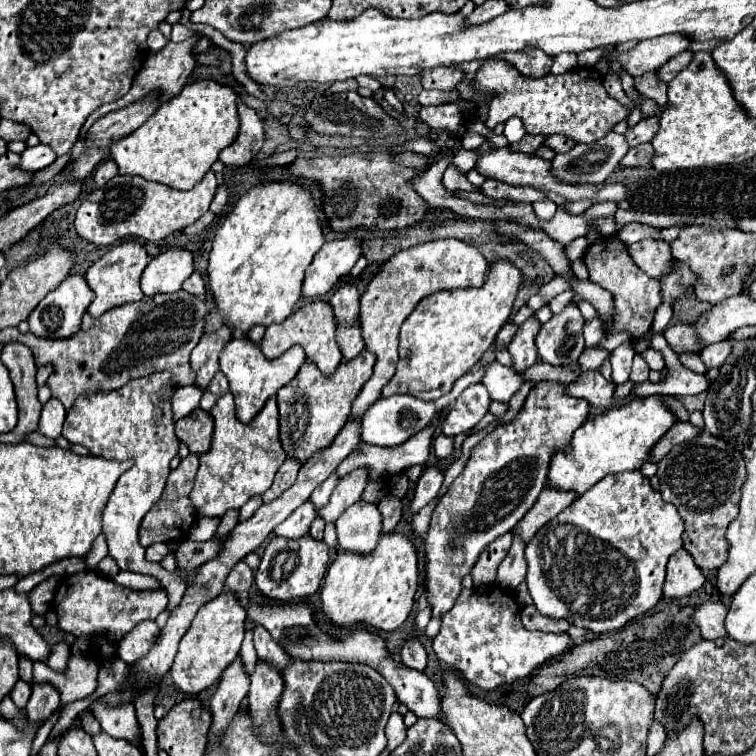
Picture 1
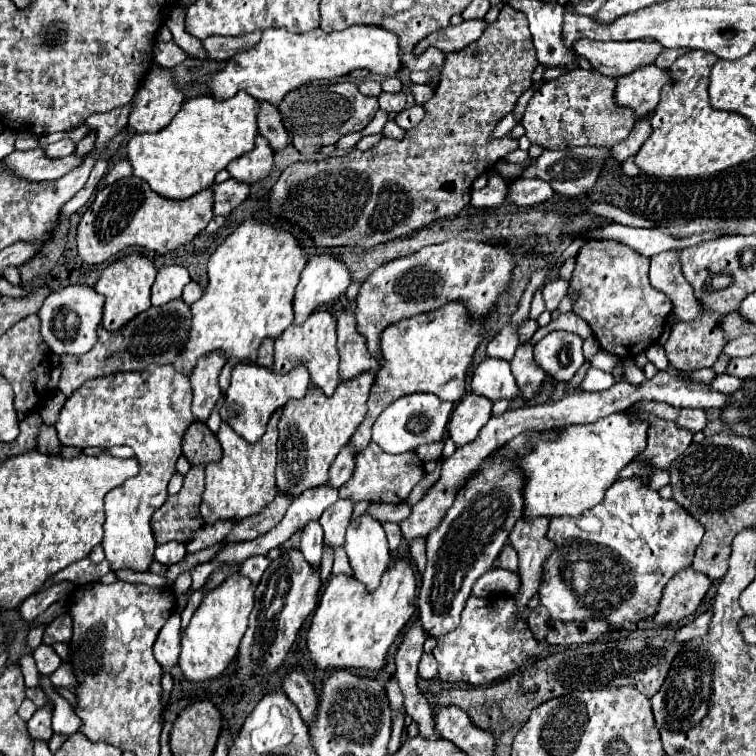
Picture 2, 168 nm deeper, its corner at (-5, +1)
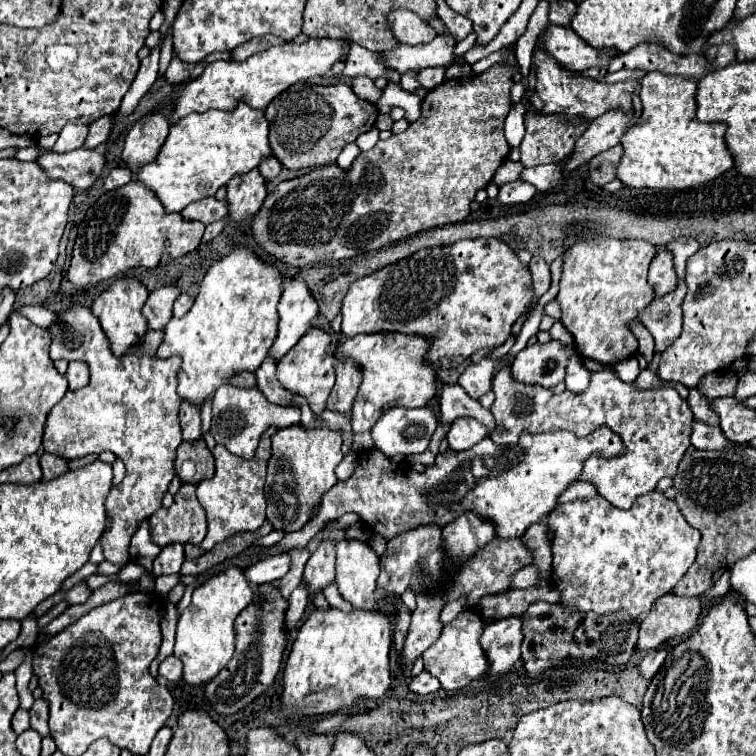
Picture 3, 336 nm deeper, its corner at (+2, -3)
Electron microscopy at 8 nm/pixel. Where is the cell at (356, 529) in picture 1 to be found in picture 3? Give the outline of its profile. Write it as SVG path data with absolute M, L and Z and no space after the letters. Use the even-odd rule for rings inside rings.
M343 539L337 543L337 585L341 595L355 609L373 609L377 577L377 553L359 539Z

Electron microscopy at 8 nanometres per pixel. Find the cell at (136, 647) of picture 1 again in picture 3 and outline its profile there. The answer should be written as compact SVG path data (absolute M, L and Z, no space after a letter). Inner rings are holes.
M175 655L165 657L159 665L159 675L171 683L177 683L181 679L181 659Z

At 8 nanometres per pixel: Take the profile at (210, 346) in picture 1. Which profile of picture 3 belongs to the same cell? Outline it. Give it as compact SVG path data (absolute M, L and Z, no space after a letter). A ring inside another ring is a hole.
M191 401L181 403L181 427L183 427L183 441L195 441L201 437L201 409L199 405L191 405Z

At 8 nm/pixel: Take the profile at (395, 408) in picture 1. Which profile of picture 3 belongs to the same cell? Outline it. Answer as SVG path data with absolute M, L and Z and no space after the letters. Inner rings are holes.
M391 407L371 427L373 443L387 457L415 455L429 447L437 429L433 407Z

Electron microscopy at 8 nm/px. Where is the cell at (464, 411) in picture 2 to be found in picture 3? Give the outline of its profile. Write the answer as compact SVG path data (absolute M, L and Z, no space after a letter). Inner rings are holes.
M459 417L451 423L447 433L449 447L453 451L467 451L487 435L487 429L473 417Z

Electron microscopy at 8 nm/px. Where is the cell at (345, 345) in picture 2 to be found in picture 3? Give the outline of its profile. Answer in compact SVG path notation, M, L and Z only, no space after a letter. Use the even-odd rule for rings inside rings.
M341 359L335 365L337 381L333 385L333 391L327 399L327 409L339 411L339 413L349 413L351 405L355 401L355 395L361 385L361 369L357 367L355 361L351 359Z

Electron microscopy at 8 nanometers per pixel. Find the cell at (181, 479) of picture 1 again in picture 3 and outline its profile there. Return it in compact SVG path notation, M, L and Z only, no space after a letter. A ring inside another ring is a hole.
M183 483L175 493L175 503L169 509L157 509L149 517L149 531L153 543L159 547L171 543L195 543L205 537L207 521L205 511L195 495L193 483Z

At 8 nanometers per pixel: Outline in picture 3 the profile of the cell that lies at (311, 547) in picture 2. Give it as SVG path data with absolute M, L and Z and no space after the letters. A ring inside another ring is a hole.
M305 581L299 583L299 587L291 593L289 597L289 609L287 609L287 621L289 621L289 631L297 627L297 623L303 617L303 611L309 603L309 585Z

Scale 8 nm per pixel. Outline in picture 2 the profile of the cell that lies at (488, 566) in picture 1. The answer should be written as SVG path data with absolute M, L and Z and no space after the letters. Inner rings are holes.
M504 545L504 549L500 551L500 565L504 567L504 569L508 569L508 571L512 571L512 573L516 573L518 571L518 555L516 555L516 551L512 549L512 545Z

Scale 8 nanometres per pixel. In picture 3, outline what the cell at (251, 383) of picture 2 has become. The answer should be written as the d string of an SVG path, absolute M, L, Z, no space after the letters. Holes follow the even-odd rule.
M221 385L215 391L213 397L213 423L211 423L211 433L217 443L225 445L233 455L251 459L261 435L265 433L267 427L289 427L297 425L301 417L301 411L297 407L289 405L277 405L267 401L267 397L257 389L257 387L235 387L235 385Z

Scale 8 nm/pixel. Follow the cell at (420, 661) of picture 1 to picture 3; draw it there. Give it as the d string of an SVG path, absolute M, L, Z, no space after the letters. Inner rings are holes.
M421 671L417 677L411 679L409 689L415 691L415 693L419 693L419 695L429 695L429 693L435 693L437 689L441 689L441 685L439 685L439 681L431 673Z

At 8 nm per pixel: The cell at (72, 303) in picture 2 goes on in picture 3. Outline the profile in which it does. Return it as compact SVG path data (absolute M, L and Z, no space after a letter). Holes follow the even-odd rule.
M67 307L57 315L57 321L47 327L51 335L51 359L81 359L89 363L91 376L87 386L68 390L63 399L49 411L43 447L47 453L65 459L83 457L89 453L113 451L125 461L125 479L113 487L105 499L109 529L101 535L105 559L125 567L131 561L129 545L137 527L161 507L163 493L175 477L175 451L183 443L177 395L179 357L149 359L123 355L115 357L105 341L99 319L89 307Z

